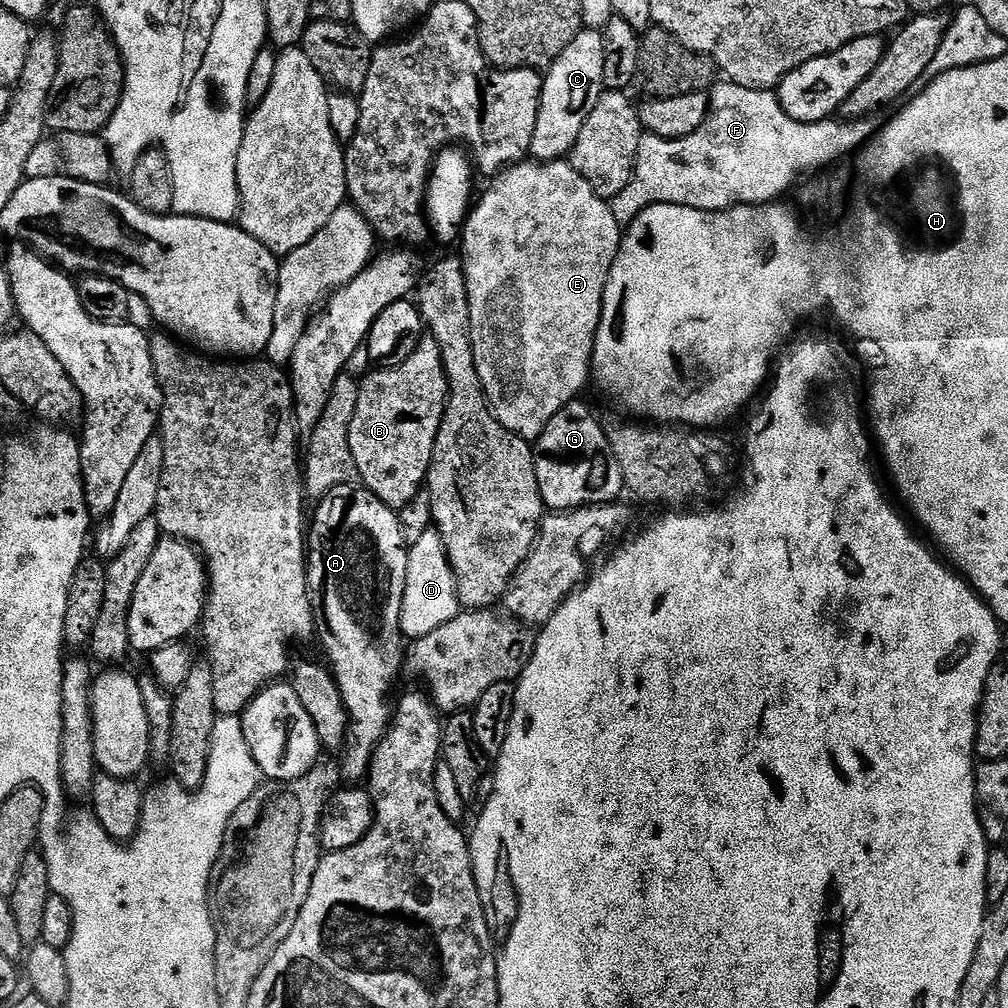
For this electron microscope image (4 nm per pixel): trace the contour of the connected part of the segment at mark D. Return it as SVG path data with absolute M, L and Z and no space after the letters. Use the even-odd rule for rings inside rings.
M430 530L408 548L406 590L402 598L400 629L409 641L417 640L430 634L430 630L438 630L438 626L446 626L446 622L460 615L461 611L462 605L456 593L456 579L448 564L444 543L438 533Z

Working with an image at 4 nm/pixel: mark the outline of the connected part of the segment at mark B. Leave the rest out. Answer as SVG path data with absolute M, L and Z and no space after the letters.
M431 338L421 340L418 350L402 362L402 366L376 370L363 377L358 394L358 410L350 422L350 454L354 454L356 469L363 487L376 495L383 504L399 510L425 487L428 467L434 454L434 442L440 433L444 407L448 405L448 373L444 371L438 342Z

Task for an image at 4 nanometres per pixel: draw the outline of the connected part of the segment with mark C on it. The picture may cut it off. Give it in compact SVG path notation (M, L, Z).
M581 30L574 42L562 50L562 54L544 76L540 95L538 126L534 126L534 142L531 155L537 161L565 159L571 153L578 133L586 126L590 110L598 106L598 98L604 93L602 58L604 57L604 33L600 30Z

